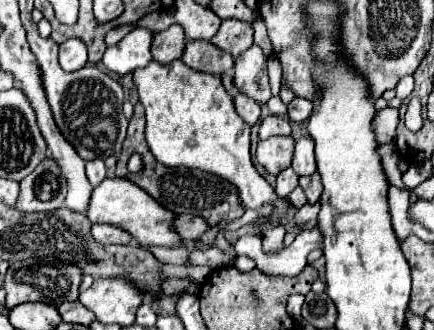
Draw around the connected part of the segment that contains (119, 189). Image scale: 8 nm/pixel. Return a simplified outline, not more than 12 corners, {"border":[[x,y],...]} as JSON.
{"border":[[106,178],[88,220],[140,246],[178,248],[176,214],[124,178]]}

